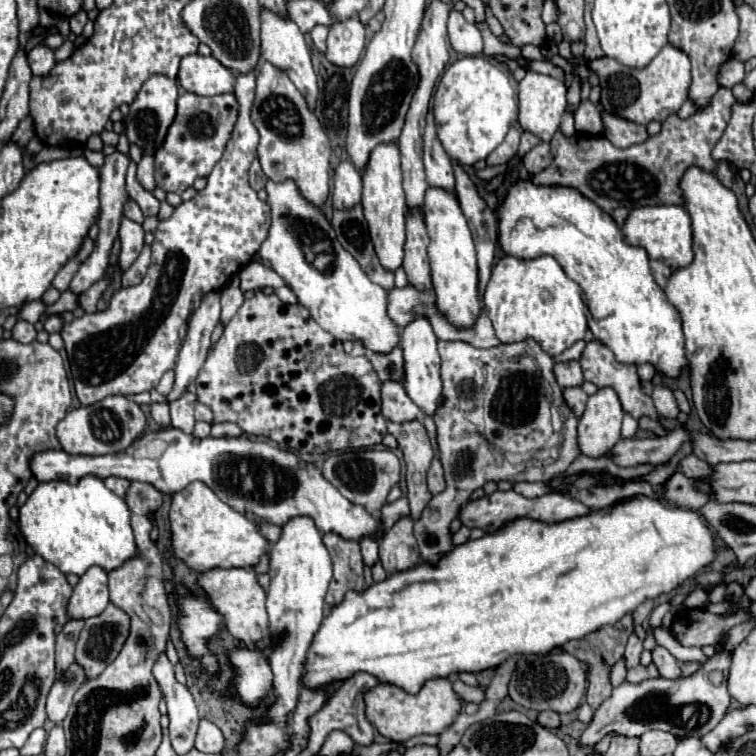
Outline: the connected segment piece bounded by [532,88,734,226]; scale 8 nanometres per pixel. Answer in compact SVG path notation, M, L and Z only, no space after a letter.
M720 88L704 110L698 110L686 120L680 120L676 114L672 114L662 122L662 130L656 136L650 136L646 142L624 150L614 148L604 136L574 134L572 138L566 138L556 132L552 138L554 160L546 170L534 174L532 182L544 186L572 186L580 190L586 198L604 208L618 226L624 226L634 208L684 204L680 188L684 172L692 166L698 166L704 172L716 172L716 160L712 160L710 152L726 128L732 104L734 96L730 88Z

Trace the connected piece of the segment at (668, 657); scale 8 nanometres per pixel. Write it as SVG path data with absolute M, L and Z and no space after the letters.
M656 646L656 648L652 650L652 658L654 658L654 666L658 666L660 678L668 678L668 680L678 680L678 678L682 678L678 660L676 660L666 648Z

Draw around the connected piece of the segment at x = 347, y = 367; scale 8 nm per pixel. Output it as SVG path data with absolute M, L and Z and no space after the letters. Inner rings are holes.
M256 292L250 300L244 300L244 304L238 308L238 312L232 316L232 320L226 324L224 334L220 336L218 342L212 344L208 350L206 362L196 378L196 396L202 404L206 404L214 412L214 422L234 422L238 424L246 434L256 434L256 436L266 436L280 446L286 446L290 450L298 452L308 452L308 454L324 454L324 452L334 452L334 450L346 450L346 448L368 448L376 446L382 442L386 436L386 418L380 414L380 380L376 372L372 370L372 364L368 362L366 356L348 356L342 350L342 342L336 340L330 332L322 330L310 316L310 312L302 304L286 306L282 304L274 294L264 294Z

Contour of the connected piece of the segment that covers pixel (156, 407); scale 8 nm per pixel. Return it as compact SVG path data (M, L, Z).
M152 404L152 418L160 426L168 428L170 426L170 408L168 408L168 404Z

